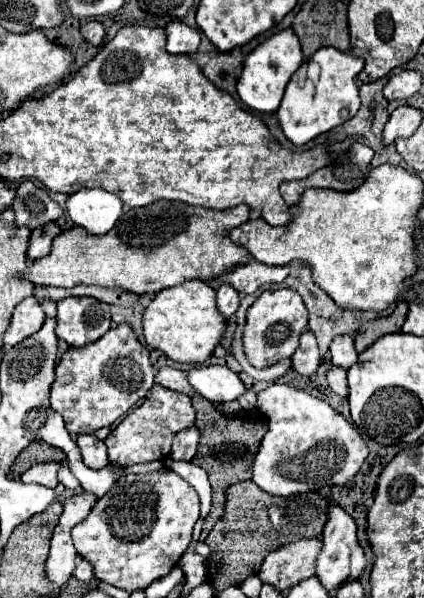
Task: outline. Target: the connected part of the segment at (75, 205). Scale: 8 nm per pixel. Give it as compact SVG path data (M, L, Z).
M80 189L66 203L70 219L92 235L102 235L114 227L122 215L122 201L104 189Z

